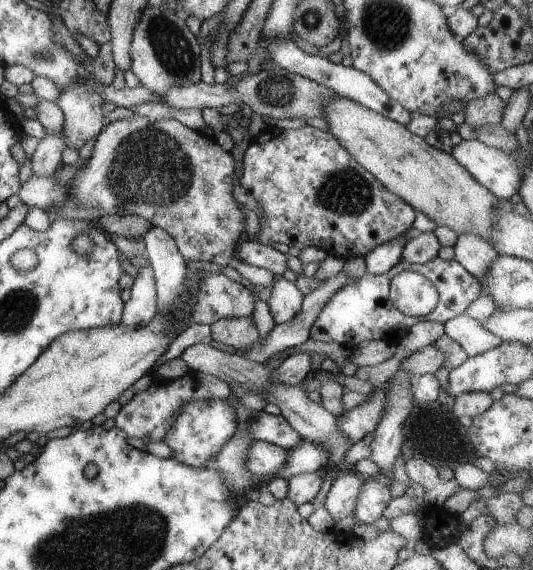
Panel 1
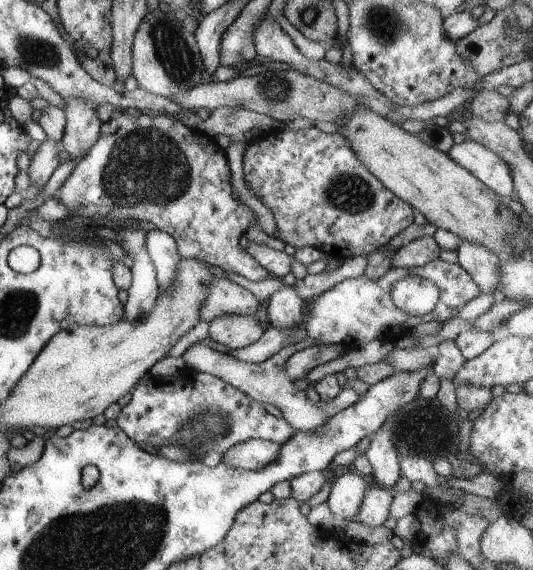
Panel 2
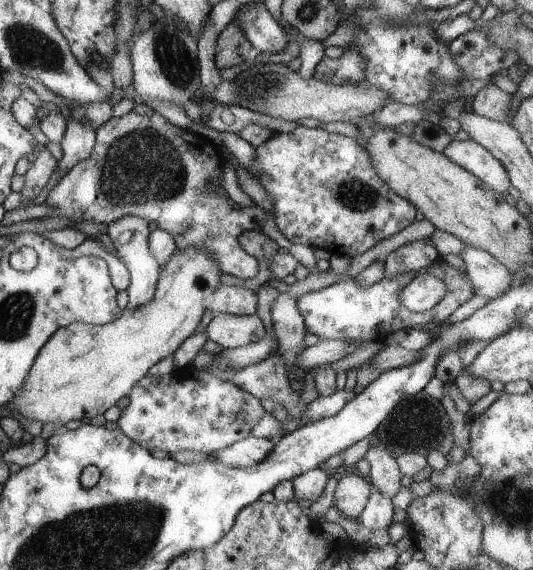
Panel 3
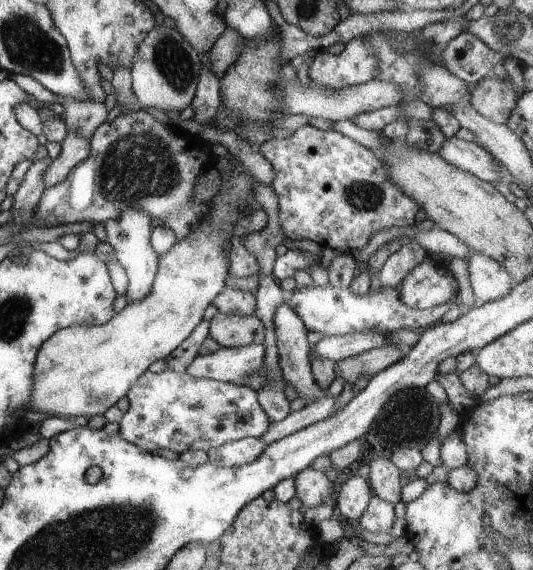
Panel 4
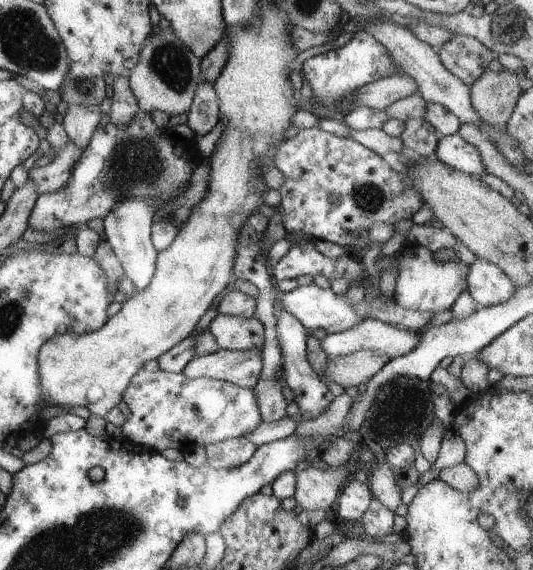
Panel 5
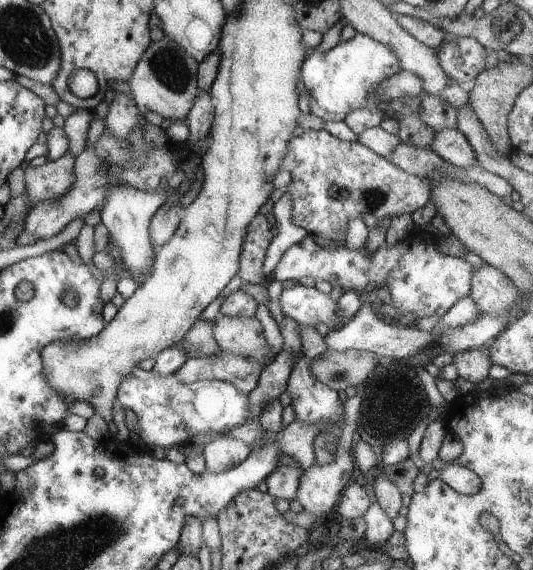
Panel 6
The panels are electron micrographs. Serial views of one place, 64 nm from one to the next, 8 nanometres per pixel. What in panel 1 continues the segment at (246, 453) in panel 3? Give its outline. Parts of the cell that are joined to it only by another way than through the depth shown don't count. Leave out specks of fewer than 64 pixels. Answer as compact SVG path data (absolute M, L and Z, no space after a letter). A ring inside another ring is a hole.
M256 441L246 454L246 468L251 474L269 481L276 478L276 474L280 474L286 460L288 460L287 450L265 441Z

